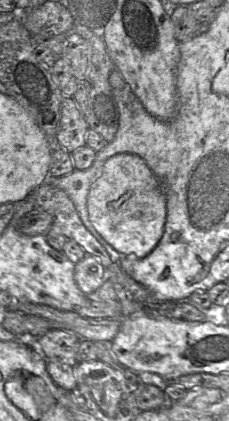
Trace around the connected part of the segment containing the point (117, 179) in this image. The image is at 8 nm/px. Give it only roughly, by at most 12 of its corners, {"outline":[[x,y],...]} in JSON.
{"outline":[[119,153],[87,211],[121,256],[163,236],[164,189],[141,157]]}

